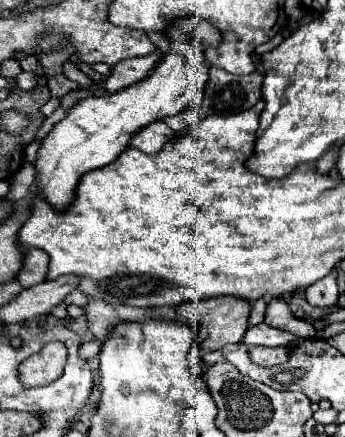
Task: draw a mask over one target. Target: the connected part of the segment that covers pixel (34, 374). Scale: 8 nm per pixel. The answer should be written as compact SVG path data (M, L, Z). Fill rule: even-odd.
M49 342L37 354L19 364L19 380L25 388L37 388L55 382L63 374L67 348L63 342Z

